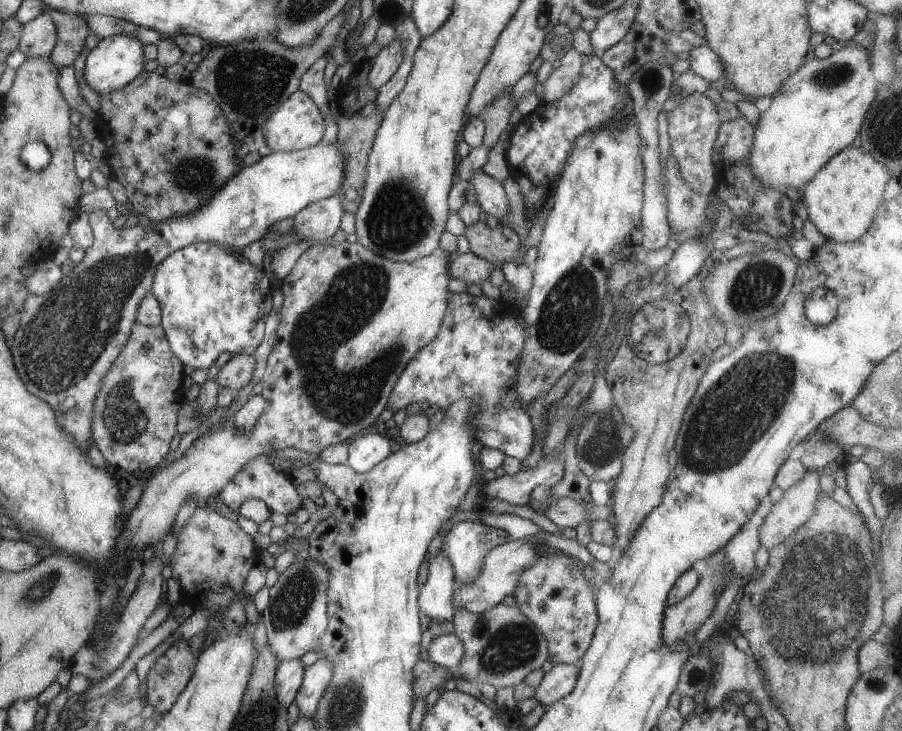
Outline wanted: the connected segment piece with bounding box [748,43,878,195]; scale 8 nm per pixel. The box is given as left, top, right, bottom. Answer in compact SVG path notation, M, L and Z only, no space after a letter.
M844 44L828 58L806 59L784 80L770 108L761 112L748 155L752 174L765 187L784 195L786 188L801 192L834 155L854 142L878 92L870 57L870 50Z

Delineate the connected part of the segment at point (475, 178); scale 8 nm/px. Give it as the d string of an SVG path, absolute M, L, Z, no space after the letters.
M482 170L472 172L470 178L471 185L477 194L477 202L482 210L497 218L500 225L509 227L502 222L510 214L510 204L502 183L490 178Z

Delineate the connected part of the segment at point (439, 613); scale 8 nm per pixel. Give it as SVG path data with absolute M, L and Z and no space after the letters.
M442 550L436 558L432 555L428 555L426 559L426 563L429 564L429 575L419 590L419 609L432 620L451 620L456 611L451 601L452 595L458 587L453 580L453 566Z

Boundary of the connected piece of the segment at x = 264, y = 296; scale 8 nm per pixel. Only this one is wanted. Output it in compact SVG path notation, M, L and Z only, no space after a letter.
M199 242L170 253L158 266L151 293L161 306L164 327L172 352L186 366L208 370L222 352L253 355L265 335L265 322L272 312L272 282L264 268L242 256L242 250L227 252L218 243Z

